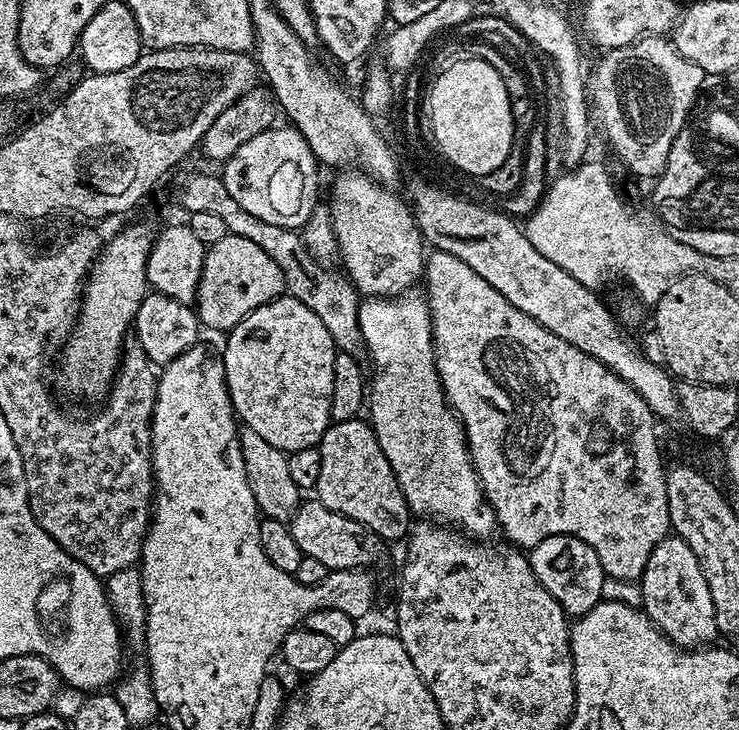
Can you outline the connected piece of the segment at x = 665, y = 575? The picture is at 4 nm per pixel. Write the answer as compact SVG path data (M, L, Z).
M668 536L651 551L640 579L642 610L680 648L697 649L717 639L717 620L706 578L688 578L686 548L668 548Z

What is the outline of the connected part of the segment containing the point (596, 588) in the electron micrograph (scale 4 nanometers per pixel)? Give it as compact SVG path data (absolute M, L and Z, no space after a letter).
M552 535L532 548L528 557L543 588L559 602L569 617L585 615L603 599L606 577L598 554L585 540L568 535Z

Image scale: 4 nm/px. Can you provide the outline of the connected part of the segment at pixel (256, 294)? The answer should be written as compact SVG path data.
M228 233L222 240L209 245L200 267L202 272L196 292L202 292L201 308L218 308L218 322L226 322L232 327L258 307L279 298L286 290L282 268L264 248L242 236Z

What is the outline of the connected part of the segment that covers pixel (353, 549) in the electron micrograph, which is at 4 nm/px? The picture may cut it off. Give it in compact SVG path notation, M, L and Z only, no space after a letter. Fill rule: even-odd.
M317 498L303 499L288 529L305 557L312 557L332 571L334 569L364 568L380 552L381 537L371 532L365 525L334 513Z

